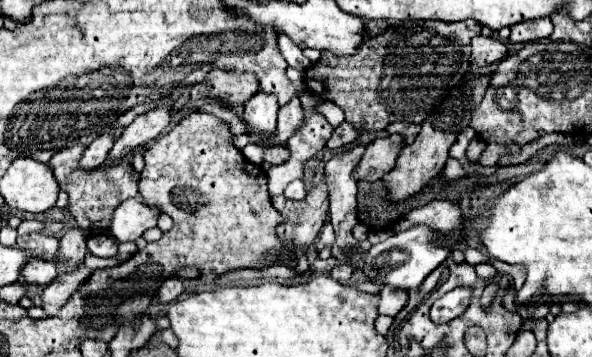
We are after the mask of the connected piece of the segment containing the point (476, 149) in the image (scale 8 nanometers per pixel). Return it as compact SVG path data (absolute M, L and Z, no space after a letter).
M475 137L467 147L466 150L467 158L471 162L476 162L478 158L481 156L482 152L484 151L484 148L486 148L486 145L487 143L484 140Z

